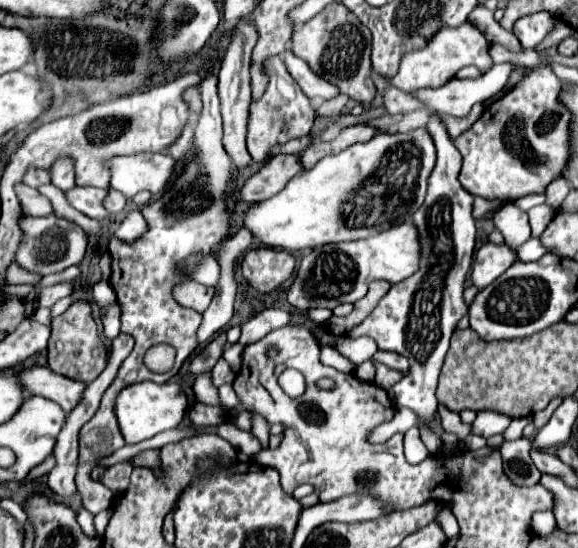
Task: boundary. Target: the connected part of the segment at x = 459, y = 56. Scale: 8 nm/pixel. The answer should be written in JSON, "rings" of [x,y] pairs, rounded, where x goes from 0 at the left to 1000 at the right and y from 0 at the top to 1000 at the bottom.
{"rings":[[[801,40],[791,51],[780,47],[766,47],[756,55],[756,62],[749,69],[739,73],[739,80],[725,91],[704,95],[694,106],[690,117],[690,131],[676,142],[676,153],[687,157],[697,168],[711,168],[715,161],[739,161],[739,157],[765,157],[787,139],[787,131],[801,120],[822,120],[829,124],[832,135],[839,135],[843,128],[849,128],[853,109],[846,102],[846,77],[839,73],[839,66],[815,47],[811,40]]]}

